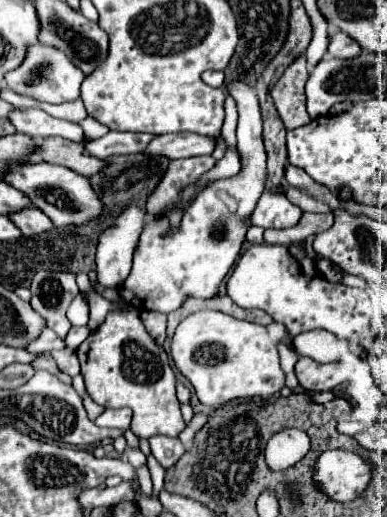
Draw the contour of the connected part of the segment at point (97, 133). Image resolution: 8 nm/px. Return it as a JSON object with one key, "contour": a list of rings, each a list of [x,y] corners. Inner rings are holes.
{"contour":[[[87,117],[87,119],[83,119],[79,125],[83,127],[85,135],[89,135],[89,141],[93,141],[93,139],[97,139],[97,137],[101,137],[101,135],[109,133],[109,127],[105,127],[105,125],[97,123],[97,119],[93,119],[93,117]]]}

